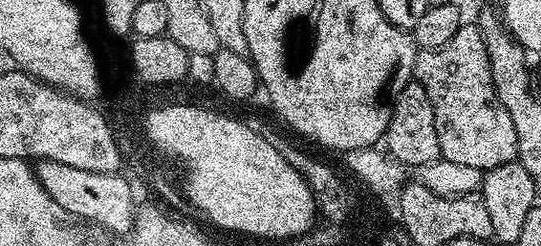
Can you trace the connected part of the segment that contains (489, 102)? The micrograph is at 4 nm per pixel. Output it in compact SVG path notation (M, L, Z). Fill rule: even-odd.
M463 23L456 31L456 35L452 35L452 39L448 39L448 43L437 47L422 47L418 50L418 58L414 60L414 75L413 80L419 81L421 92L432 103L432 115L436 123L436 139L440 139L440 151L442 152L441 160L451 161L452 163L460 163L464 167L476 167L483 171L495 169L509 161L517 161L518 159L518 144L516 143L516 127L512 127L512 118L509 117L508 111L504 111L498 103L498 96L494 90L492 83L492 71L488 63L488 47L484 47L484 35L480 35L477 24Z

